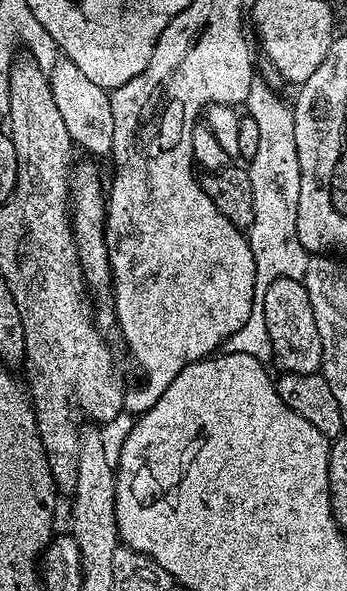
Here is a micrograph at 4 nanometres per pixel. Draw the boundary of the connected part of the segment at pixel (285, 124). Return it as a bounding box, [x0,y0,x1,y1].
[245,81,309,289]

